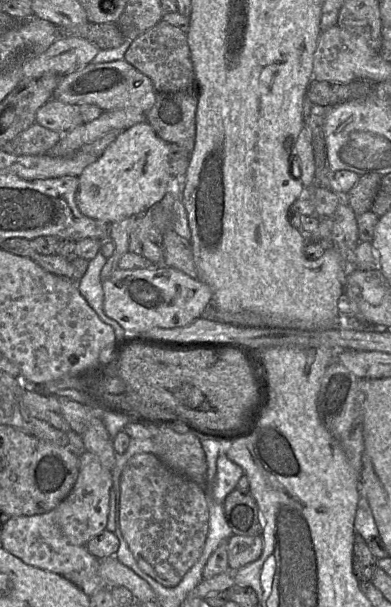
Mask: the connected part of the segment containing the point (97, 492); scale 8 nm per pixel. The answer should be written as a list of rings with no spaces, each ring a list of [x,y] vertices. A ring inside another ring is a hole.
[[[90,452],[79,457],[79,473],[68,496],[53,509],[53,520],[67,540],[76,546],[85,546],[94,536],[106,529],[109,514],[109,490],[112,487],[111,470],[100,463]]]

